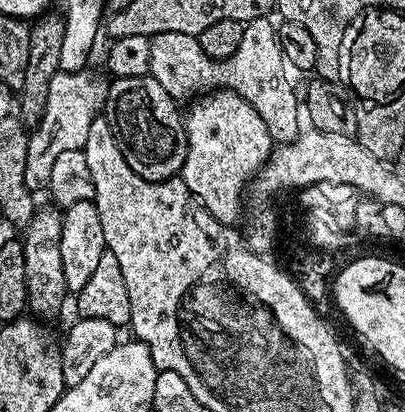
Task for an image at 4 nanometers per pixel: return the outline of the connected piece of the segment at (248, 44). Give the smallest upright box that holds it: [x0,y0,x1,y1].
[148,16,300,145]

